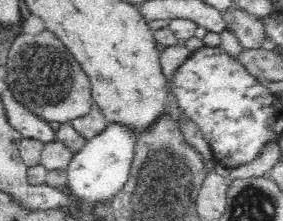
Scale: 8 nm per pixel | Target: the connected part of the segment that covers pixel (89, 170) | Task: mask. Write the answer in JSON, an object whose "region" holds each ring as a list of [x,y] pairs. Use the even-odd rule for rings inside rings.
{"region":[[[112,120],[98,134],[86,139],[80,152],[74,154],[66,168],[68,190],[78,196],[84,196],[85,202],[96,202],[102,198],[111,200],[131,172],[139,134],[137,126],[121,120]]]}

